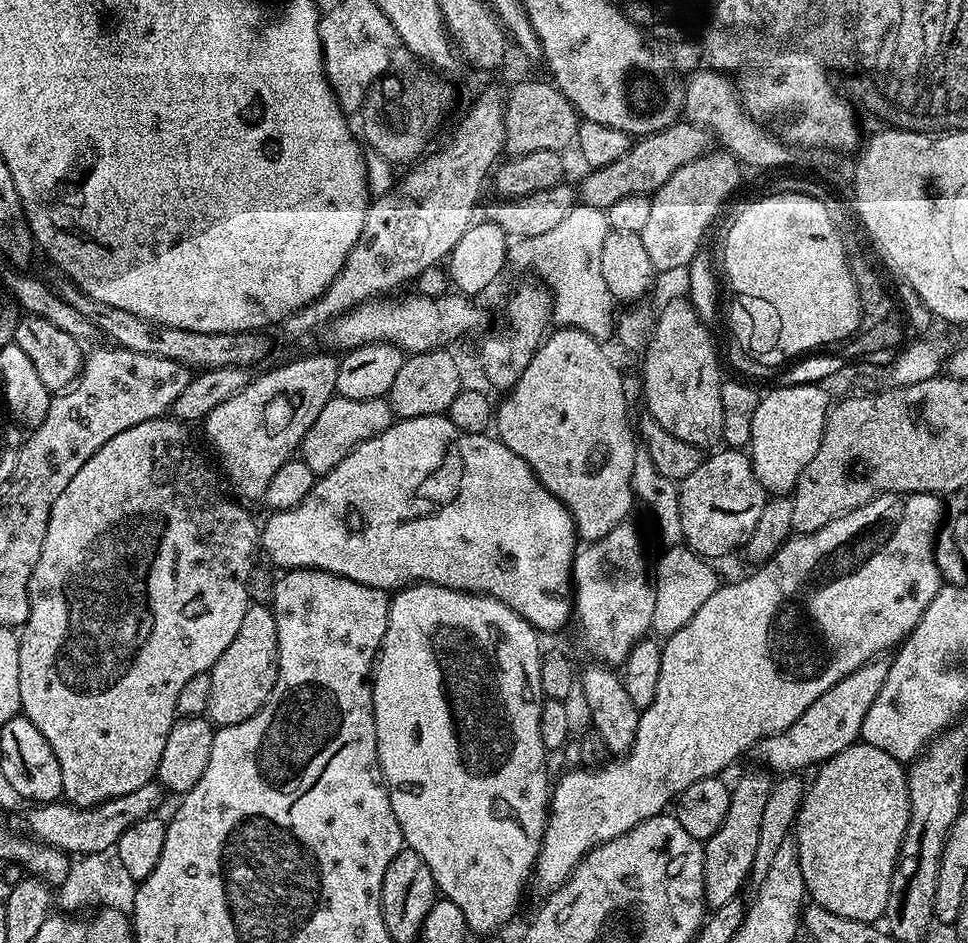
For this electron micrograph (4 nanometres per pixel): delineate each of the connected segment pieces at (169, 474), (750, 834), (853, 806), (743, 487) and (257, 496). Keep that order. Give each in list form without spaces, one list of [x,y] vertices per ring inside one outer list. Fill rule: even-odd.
[[[175,418],[147,420],[122,430],[122,434],[110,438],[106,446],[98,449],[86,466],[70,478],[70,486],[58,494],[50,510],[42,554],[38,554],[38,566],[34,566],[28,583],[28,617],[18,636],[18,694],[22,694],[22,715],[38,726],[42,738],[50,742],[54,758],[58,758],[58,766],[62,770],[63,799],[80,808],[90,808],[104,800],[130,794],[138,790],[138,786],[153,783],[162,749],[166,747],[166,738],[178,719],[176,707],[182,686],[186,686],[194,674],[211,673],[218,658],[222,658],[222,650],[234,642],[234,634],[238,634],[238,626],[242,626],[242,614],[246,614],[250,603],[248,579],[257,563],[258,524],[252,521],[251,514],[244,509],[247,507],[239,499],[231,495],[228,497],[216,485],[217,469],[212,469],[207,458],[196,449],[188,428],[187,423]]]
[[[767,771],[744,772],[733,783],[730,788],[730,810],[726,810],[726,818],[722,826],[709,838],[703,841],[704,846],[704,899],[709,909],[722,906],[737,897],[740,886],[749,879],[752,867],[754,866],[754,854],[758,854],[758,833],[759,825],[762,823],[762,813],[766,806],[766,798],[770,798],[774,780]]]
[[[857,742],[825,760],[815,772],[816,777],[807,785],[794,825],[805,893],[811,903],[830,910],[830,914],[842,914],[842,918],[854,918],[867,924],[879,921],[879,916],[881,919],[888,911],[892,875],[900,859],[906,826],[912,817],[905,765],[890,758],[886,750]]]
[[[723,450],[709,455],[690,474],[690,478],[679,481],[680,512],[682,530],[684,531],[683,543],[705,558],[724,556],[727,552],[743,549],[747,544],[750,534],[754,534],[754,525],[762,515],[762,506],[766,493],[752,469],[749,453],[744,450]]]
[[[304,356],[281,368],[272,368],[238,390],[238,394],[226,398],[222,406],[214,406],[202,421],[209,446],[220,455],[219,467],[222,472],[224,467],[241,501],[263,501],[270,478],[297,455],[306,432],[314,426],[314,418],[322,414],[322,406],[336,395],[339,365],[337,357]]]

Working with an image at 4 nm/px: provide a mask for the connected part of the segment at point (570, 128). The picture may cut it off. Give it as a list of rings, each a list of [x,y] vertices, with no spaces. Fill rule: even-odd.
[[[524,80],[512,88],[504,110],[504,152],[509,157],[530,154],[532,151],[560,152],[577,139],[574,105],[560,93],[555,84],[544,80]],[[545,80],[545,81],[544,81]]]

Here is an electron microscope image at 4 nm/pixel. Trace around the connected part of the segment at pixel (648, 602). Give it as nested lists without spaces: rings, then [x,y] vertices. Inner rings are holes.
[[[625,522],[618,525],[606,538],[593,541],[577,551],[576,559],[572,561],[572,583],[574,585],[574,616],[575,619],[580,619],[580,624],[584,630],[584,640],[588,643],[589,650],[596,655],[593,657],[595,657],[597,661],[603,662],[609,666],[623,665],[624,659],[630,654],[630,650],[634,650],[636,643],[649,635],[652,627],[651,618],[654,616],[655,606],[654,580],[650,575],[650,568],[648,572],[648,560],[644,557],[644,540],[640,537],[639,530],[632,525],[632,522]]]

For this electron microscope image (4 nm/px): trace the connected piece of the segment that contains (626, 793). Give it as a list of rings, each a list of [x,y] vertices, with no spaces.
[[[882,492],[861,508],[850,510],[838,518],[834,518],[817,532],[796,534],[788,539],[778,551],[763,561],[749,576],[736,580],[733,584],[721,583],[716,592],[707,598],[699,607],[698,612],[680,630],[667,637],[662,644],[662,674],[658,674],[658,691],[654,694],[654,702],[643,709],[638,722],[636,737],[632,748],[623,758],[612,758],[598,768],[577,767],[577,772],[568,772],[560,781],[555,781],[550,792],[550,811],[548,823],[544,825],[544,838],[540,845],[540,853],[534,869],[535,883],[540,883],[544,890],[559,888],[568,881],[569,874],[580,865],[581,858],[599,844],[610,842],[614,838],[624,836],[634,826],[641,824],[646,818],[654,818],[665,811],[664,808],[673,803],[686,786],[694,786],[707,776],[720,776],[723,768],[728,768],[747,748],[755,749],[761,740],[784,732],[800,717],[802,710],[810,706],[830,686],[834,686],[842,678],[846,678],[854,670],[858,670],[868,660],[877,659],[884,651],[895,649],[914,626],[922,618],[926,606],[938,594],[942,586],[940,571],[934,559],[934,549],[941,531],[940,515],[944,508],[940,505],[941,497],[931,492]]]

